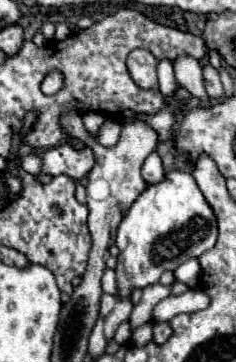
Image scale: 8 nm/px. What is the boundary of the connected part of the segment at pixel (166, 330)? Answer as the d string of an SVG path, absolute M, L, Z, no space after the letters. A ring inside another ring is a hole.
M153 322L153 342L157 346L167 342L171 338L171 334L173 334L173 330L171 330L169 322Z

